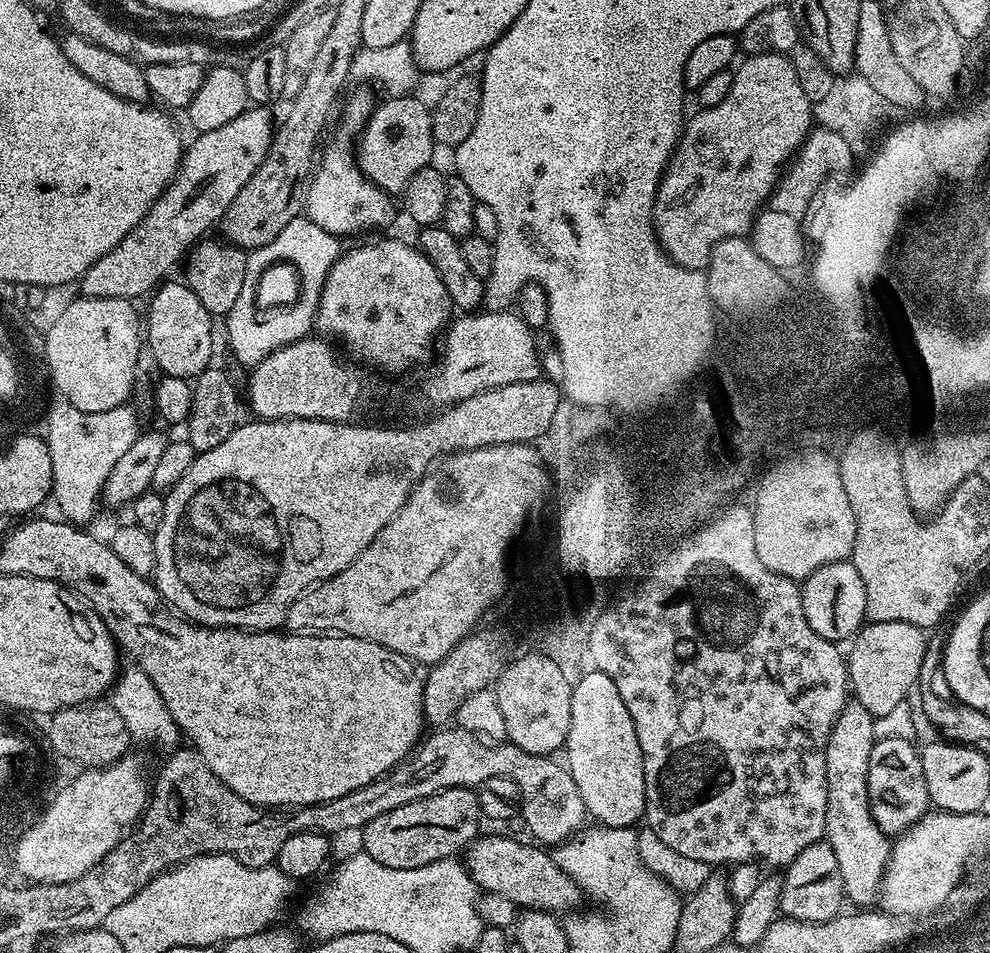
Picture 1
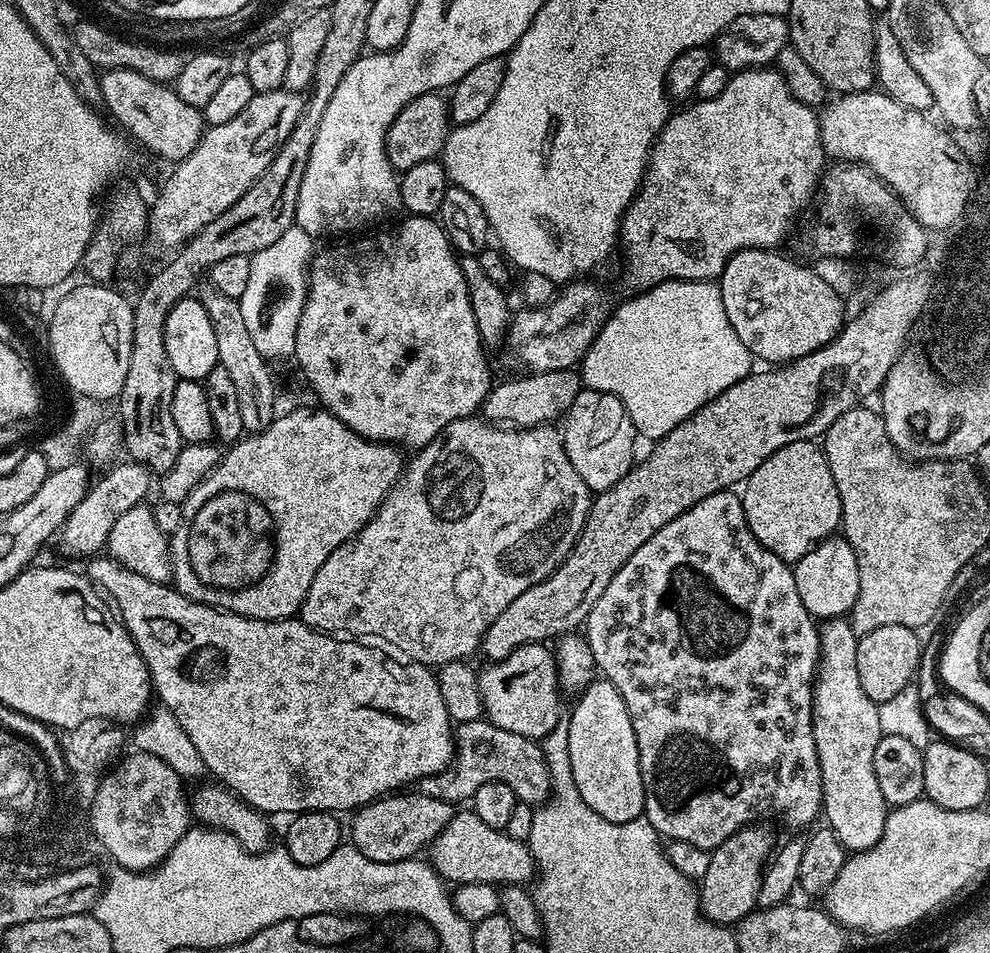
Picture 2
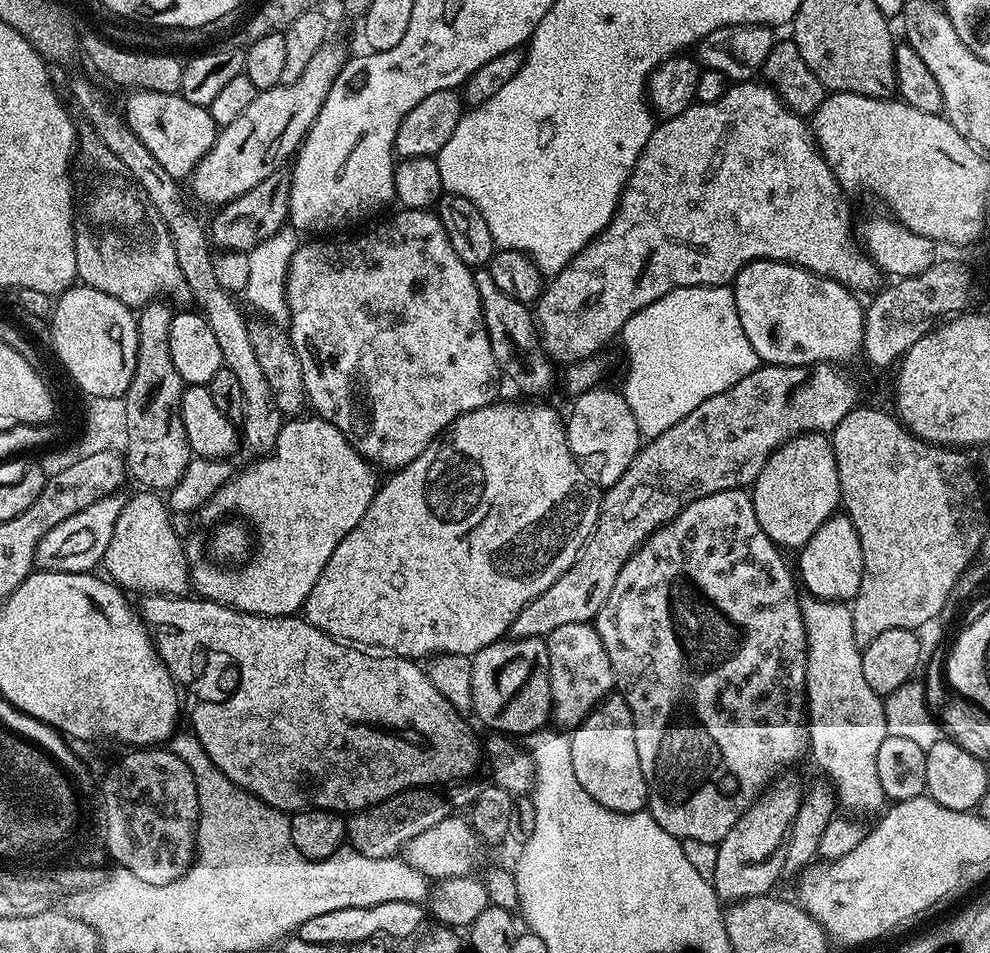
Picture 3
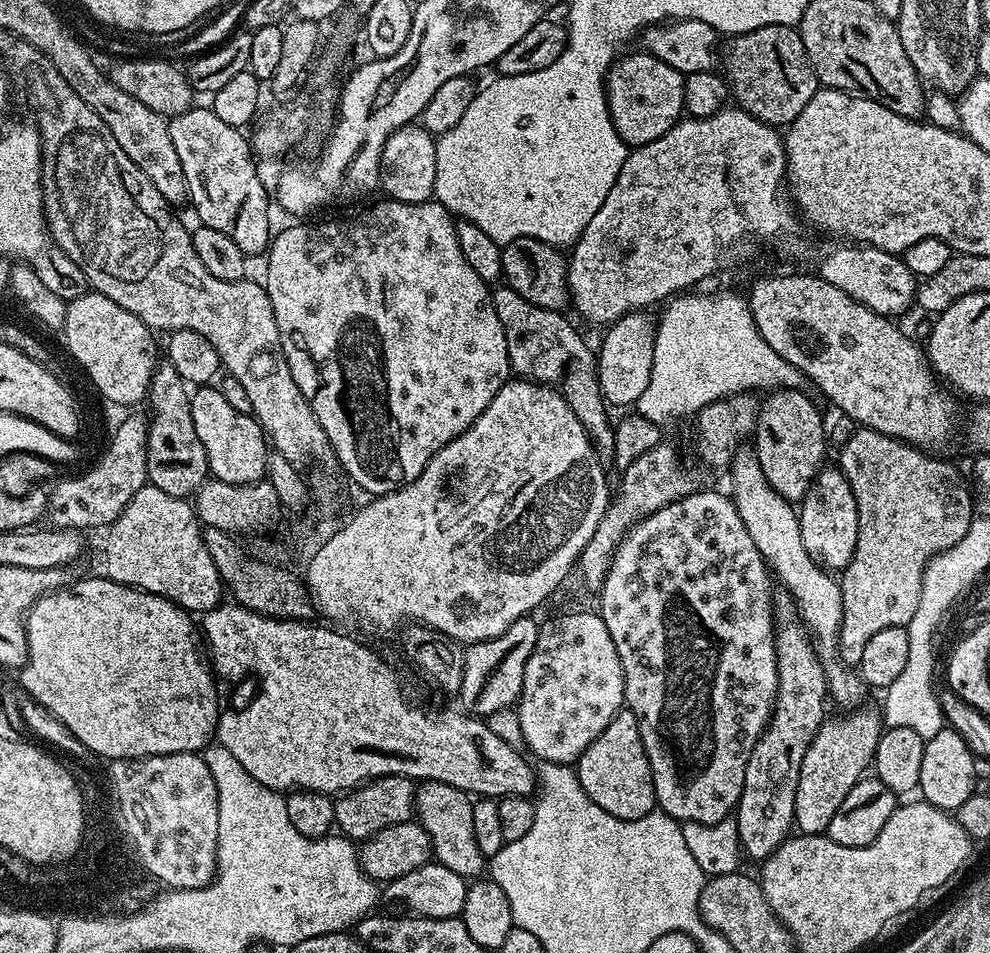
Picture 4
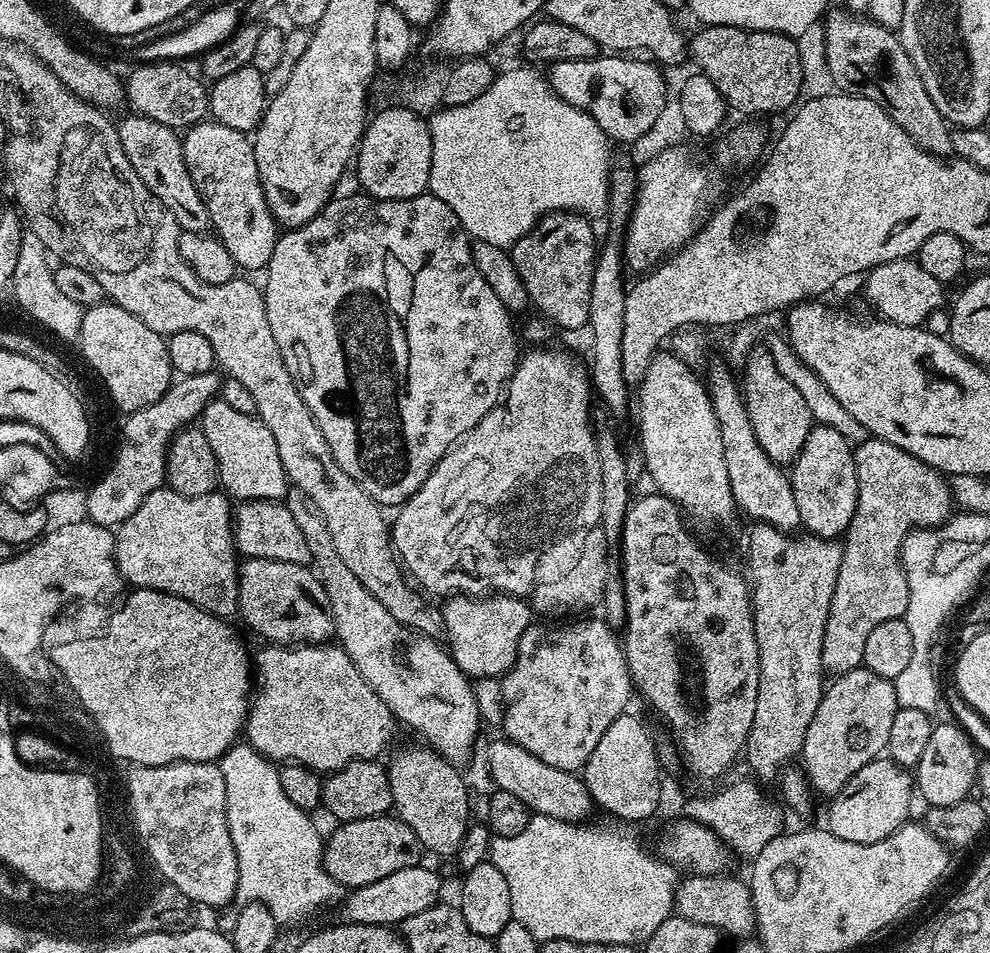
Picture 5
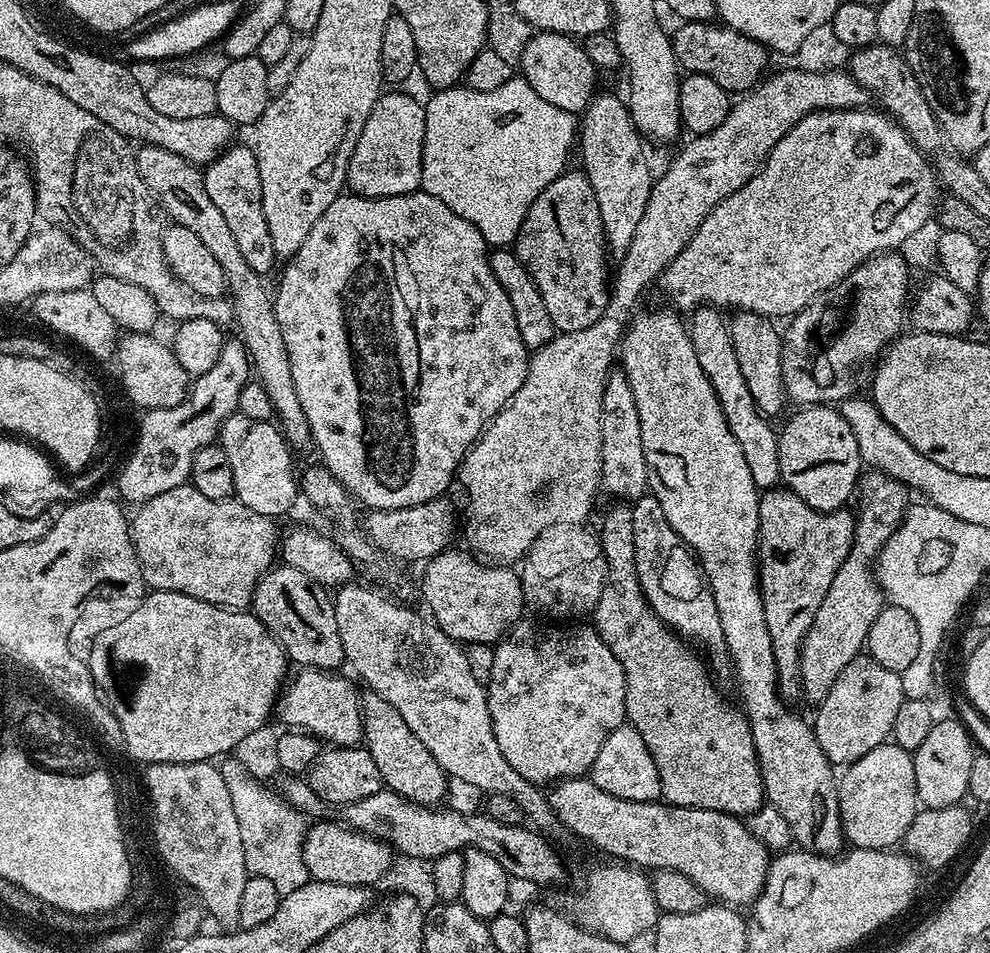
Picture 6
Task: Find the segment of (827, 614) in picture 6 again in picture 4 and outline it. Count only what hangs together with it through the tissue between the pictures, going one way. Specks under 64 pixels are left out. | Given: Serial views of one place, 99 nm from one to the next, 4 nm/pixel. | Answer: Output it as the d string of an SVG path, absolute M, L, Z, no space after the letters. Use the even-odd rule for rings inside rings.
M857 427L856 433L840 448L840 473L850 482L858 506L858 542L854 558L839 573L842 590L842 626L838 634L840 660L849 666L859 665L866 642L887 628L907 626L918 610L922 578L934 556L962 542L974 519L973 494L969 481L948 460L929 454L915 444L895 440L878 430Z

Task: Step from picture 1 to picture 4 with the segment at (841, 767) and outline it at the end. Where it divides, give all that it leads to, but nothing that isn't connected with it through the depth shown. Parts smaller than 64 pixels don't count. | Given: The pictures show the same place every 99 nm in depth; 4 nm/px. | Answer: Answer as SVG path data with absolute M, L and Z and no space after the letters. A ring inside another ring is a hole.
M741 447L730 465L732 472L732 489L730 495L736 503L738 514L742 514L742 522L746 522L746 531L758 546L764 563L768 565L771 575L784 583L783 591L796 603L796 610L804 621L808 635L816 646L816 653L824 667L824 677L828 679L828 694L837 700L844 710L851 710L861 703L866 693L865 685L859 675L849 665L840 660L838 634L842 626L842 590L840 581L835 575L819 568L810 558L806 546L802 546L802 530L800 518L793 501L782 498L766 482L766 474L762 474L762 466L758 466L758 458L751 447Z

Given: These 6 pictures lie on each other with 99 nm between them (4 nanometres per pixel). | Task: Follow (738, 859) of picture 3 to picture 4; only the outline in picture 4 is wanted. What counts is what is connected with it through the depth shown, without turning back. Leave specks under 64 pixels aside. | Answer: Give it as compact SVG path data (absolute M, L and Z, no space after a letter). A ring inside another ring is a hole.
M787 594L775 597L774 627L778 662L776 704L772 707L768 727L758 738L754 750L750 750L740 802L734 809L743 855L756 862L763 862L774 854L793 831L802 758L806 758L806 750L810 742L814 742L814 734L818 734L826 719L824 700L829 699L828 679L824 677L824 667L816 646L796 610L796 603Z

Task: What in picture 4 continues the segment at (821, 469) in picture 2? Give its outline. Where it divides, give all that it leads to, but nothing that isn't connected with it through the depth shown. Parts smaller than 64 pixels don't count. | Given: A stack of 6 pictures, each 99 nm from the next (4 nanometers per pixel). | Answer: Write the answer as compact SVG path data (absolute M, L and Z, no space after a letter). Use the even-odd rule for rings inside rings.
M776 390L763 397L760 414L756 419L754 433L754 451L758 458L758 466L762 466L762 474L766 474L766 482L774 486L782 498L793 502L803 500L806 490L819 474L824 460L824 420L816 409L816 404L800 390Z

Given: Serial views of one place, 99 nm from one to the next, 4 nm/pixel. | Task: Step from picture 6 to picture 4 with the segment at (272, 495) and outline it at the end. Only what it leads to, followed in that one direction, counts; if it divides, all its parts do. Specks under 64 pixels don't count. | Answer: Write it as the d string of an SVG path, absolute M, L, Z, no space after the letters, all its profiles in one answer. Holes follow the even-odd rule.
M200 386L191 393L190 414L194 418L194 430L198 430L198 438L202 441L202 450L206 450L209 473L215 479L231 484L265 479L270 444L255 416L234 410L216 386Z

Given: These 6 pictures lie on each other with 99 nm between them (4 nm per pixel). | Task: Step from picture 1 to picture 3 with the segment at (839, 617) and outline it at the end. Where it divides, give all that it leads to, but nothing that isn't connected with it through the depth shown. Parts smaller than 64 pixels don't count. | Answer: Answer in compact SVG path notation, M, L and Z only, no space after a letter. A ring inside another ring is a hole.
M833 514L822 521L812 537L799 549L800 576L813 588L815 595L841 602L851 601L862 582L862 546L847 514Z

